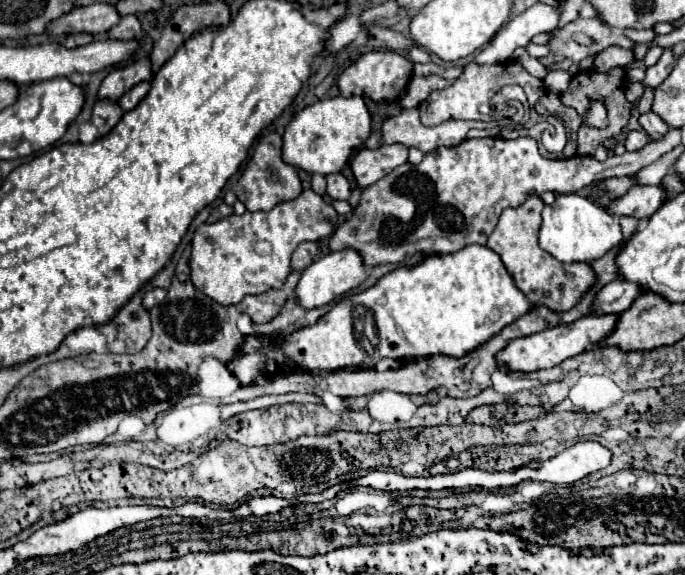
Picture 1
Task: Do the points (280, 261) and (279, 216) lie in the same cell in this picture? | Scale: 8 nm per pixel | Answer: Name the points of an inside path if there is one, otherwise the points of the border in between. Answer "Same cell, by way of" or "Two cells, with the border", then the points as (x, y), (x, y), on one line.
Same cell, by way of (279, 239)

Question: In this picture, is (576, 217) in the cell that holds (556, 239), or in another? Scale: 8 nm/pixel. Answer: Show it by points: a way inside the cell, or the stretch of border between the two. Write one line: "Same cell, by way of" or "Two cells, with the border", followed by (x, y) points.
Same cell, by way of (568, 228)

